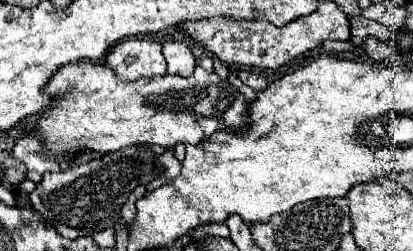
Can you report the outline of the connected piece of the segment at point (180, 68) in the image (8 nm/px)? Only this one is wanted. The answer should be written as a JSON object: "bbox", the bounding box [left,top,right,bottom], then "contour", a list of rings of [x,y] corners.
{"bbox":[163,42,195,76],"contour":[[[165,42],[163,56],[167,60],[167,74],[191,76],[195,68],[195,58],[185,42]]]}

